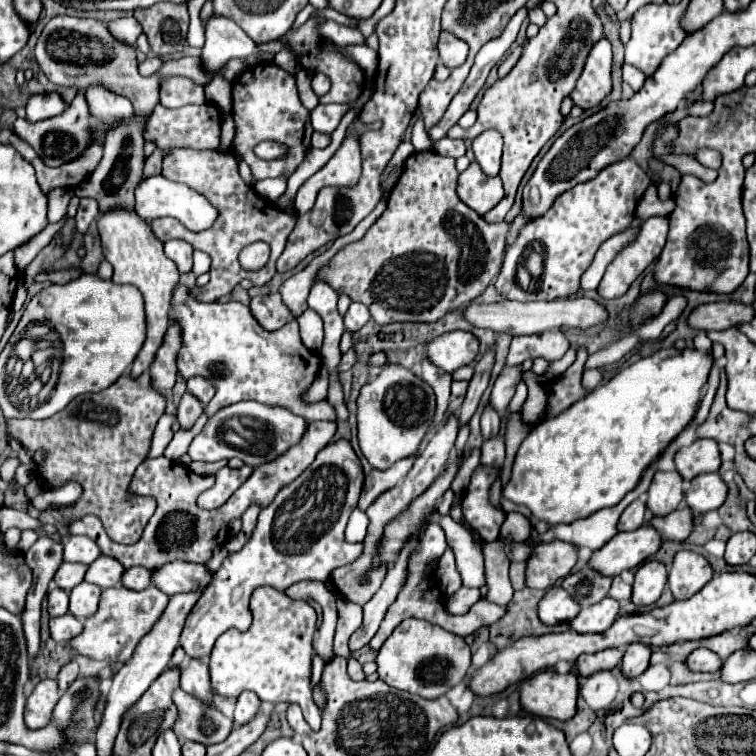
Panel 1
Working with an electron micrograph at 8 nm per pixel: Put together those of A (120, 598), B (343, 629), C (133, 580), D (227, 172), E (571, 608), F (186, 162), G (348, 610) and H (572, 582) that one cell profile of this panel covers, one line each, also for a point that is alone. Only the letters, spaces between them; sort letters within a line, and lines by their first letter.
A
B G
C
D F
E
H

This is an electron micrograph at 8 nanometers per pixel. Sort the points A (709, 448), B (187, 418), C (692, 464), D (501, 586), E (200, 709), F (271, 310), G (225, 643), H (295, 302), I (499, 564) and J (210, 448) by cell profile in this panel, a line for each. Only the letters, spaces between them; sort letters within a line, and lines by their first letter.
A C
B
D I
E
F
G
H
J

